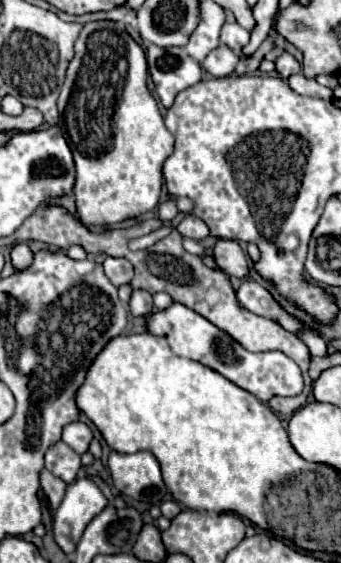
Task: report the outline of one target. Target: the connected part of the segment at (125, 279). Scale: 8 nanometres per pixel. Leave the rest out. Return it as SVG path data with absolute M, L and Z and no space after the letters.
M108 256L104 260L104 272L106 276L110 278L110 282L114 286L122 286L122 284L130 284L132 276L134 276L134 270L132 270L132 264L126 260L126 258L112 258Z

